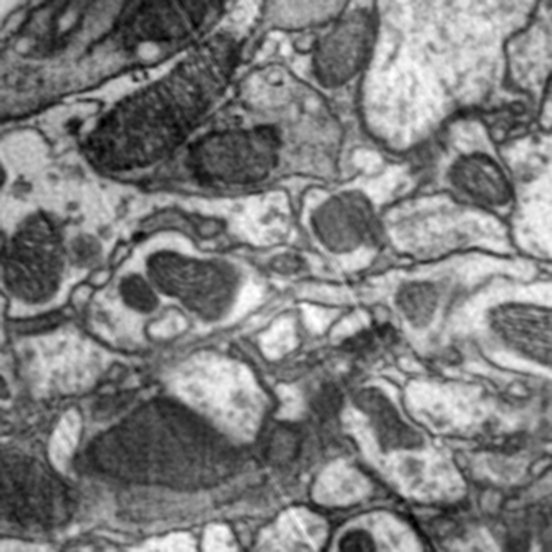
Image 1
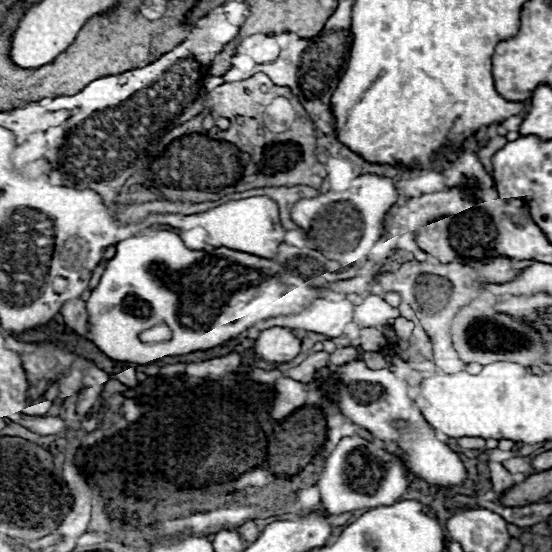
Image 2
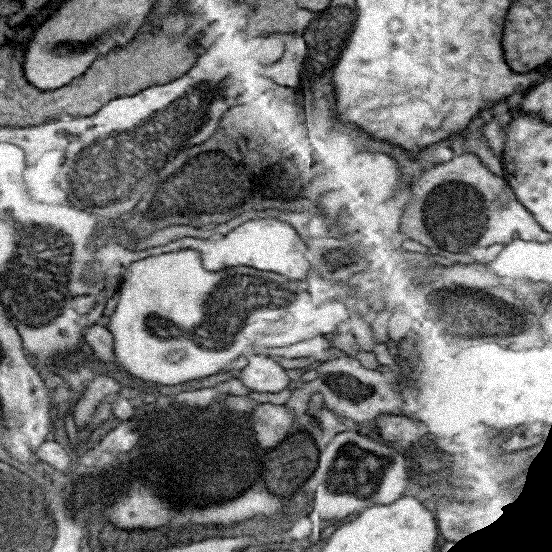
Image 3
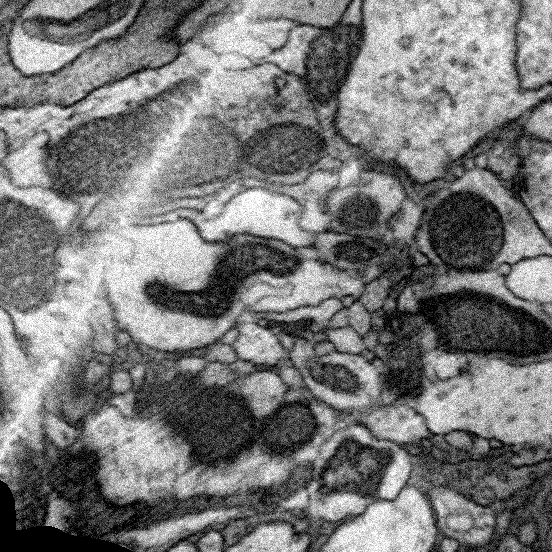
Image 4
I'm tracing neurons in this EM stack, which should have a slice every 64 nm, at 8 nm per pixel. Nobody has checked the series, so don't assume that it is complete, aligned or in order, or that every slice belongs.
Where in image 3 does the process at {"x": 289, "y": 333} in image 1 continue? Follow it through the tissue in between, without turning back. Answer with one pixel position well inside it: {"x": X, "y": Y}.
{"x": 264, "y": 375}

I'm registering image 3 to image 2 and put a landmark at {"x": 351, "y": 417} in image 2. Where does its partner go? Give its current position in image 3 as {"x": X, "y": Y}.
{"x": 343, "y": 417}

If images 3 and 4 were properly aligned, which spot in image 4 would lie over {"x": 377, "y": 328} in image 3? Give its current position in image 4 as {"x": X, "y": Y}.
{"x": 374, "y": 325}

